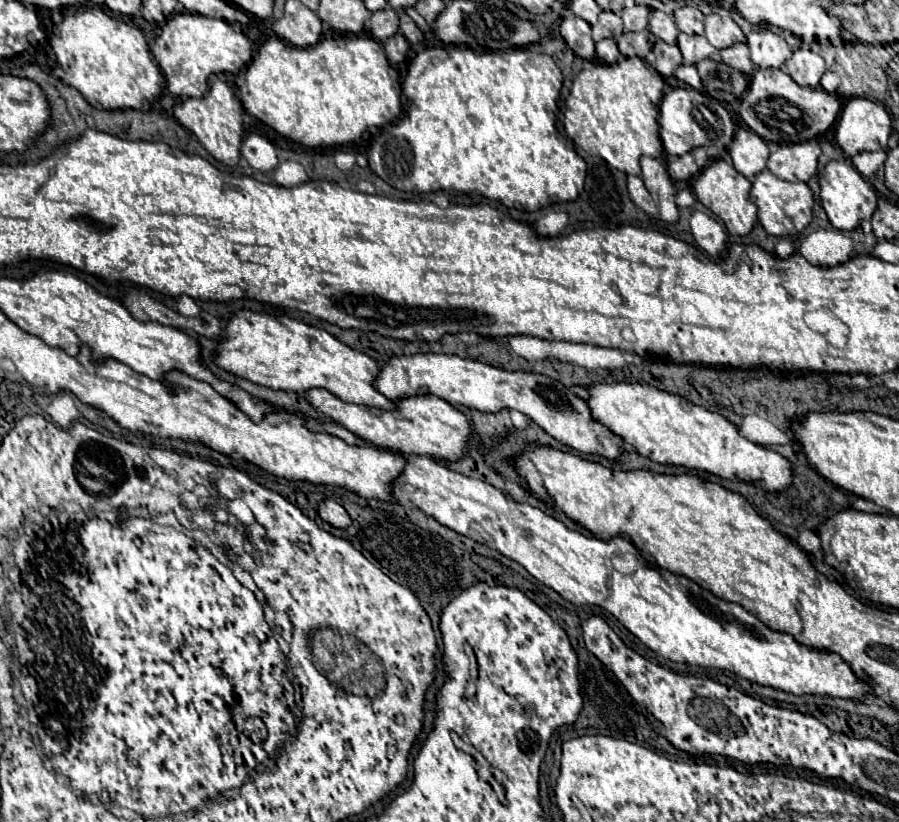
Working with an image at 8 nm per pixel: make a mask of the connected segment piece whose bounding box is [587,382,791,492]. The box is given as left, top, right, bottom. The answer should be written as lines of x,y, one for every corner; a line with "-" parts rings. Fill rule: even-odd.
619,382
619,384
597,384
589,388
587,402
595,420
611,428
615,434
623,436
627,444
637,446
639,454
651,458
653,462
667,464
667,466
683,466
687,470
703,470
727,480
739,478
743,482
755,484
765,492
783,492
783,488
791,484
791,462
785,456
747,440
745,436
739,434
739,428
733,422
729,422
725,416
699,408
697,404
691,404
681,396
657,390
653,386

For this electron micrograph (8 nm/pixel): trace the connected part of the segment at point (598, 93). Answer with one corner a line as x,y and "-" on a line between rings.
625,58
613,66
593,66
581,70
573,80
565,110
565,132
585,152
601,156
609,166
639,176
639,158
663,156
659,138
659,104
663,98
661,74
641,58

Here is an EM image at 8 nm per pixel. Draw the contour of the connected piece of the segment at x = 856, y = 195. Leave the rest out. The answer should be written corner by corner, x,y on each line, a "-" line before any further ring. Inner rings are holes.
833,160
825,166
819,176
821,184
821,206
825,208
829,222
837,230
855,230
861,220
871,220
877,208
877,194
875,188
857,172
855,166
847,160

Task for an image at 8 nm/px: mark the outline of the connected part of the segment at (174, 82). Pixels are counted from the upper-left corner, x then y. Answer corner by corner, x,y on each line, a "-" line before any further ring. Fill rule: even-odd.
183,12
162,25
151,53
165,74
167,90
171,94
199,98
207,92
207,78
211,74
237,72
251,60
251,42
246,34
236,32
223,20

